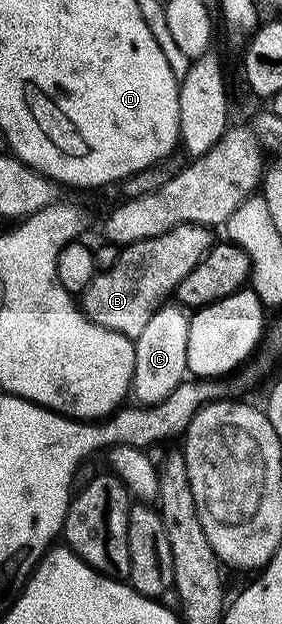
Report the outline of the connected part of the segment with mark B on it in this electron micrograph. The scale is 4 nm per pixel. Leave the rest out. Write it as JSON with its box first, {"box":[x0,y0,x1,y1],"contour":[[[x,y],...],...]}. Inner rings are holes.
{"box":[81,224,213,339],"contour":[[[183,224],[169,228],[169,232],[161,232],[161,236],[153,236],[145,240],[130,242],[128,246],[122,247],[117,256],[117,264],[113,268],[101,270],[96,273],[94,280],[83,289],[81,295],[81,309],[89,320],[109,328],[113,332],[121,332],[121,336],[129,339],[137,339],[141,336],[141,331],[145,329],[145,324],[153,318],[160,306],[168,301],[167,298],[178,291],[181,280],[197,268],[197,264],[203,262],[203,257],[211,251],[213,239],[212,231],[206,226],[197,224]]]}

